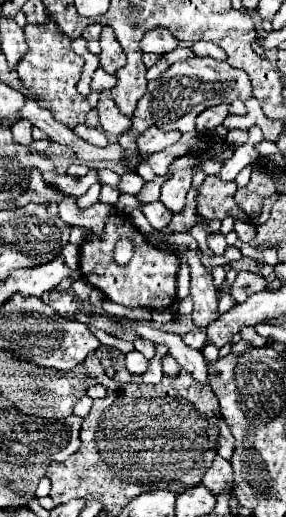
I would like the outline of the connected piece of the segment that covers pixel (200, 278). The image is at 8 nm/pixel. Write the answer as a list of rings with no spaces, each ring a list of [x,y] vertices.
[[[182,248],[182,252],[186,254],[186,260],[190,264],[190,296],[194,300],[194,310],[192,310],[192,320],[196,322],[198,328],[208,326],[214,318],[216,318],[216,286],[214,286],[214,278],[210,272],[206,272],[206,268],[202,266],[198,254],[194,250],[186,250]]]

